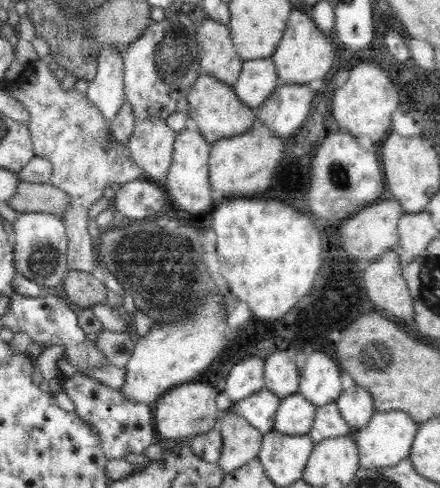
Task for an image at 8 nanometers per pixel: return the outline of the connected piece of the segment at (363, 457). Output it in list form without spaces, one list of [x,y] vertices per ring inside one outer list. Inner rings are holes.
[[[399,410],[385,412],[374,411],[369,422],[363,428],[349,432],[351,439],[359,451],[359,467],[377,468],[395,466],[399,461],[409,456],[409,448],[419,424],[413,421],[407,413]]]

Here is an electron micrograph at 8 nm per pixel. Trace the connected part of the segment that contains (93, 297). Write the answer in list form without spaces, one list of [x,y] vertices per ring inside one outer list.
[[[70,269],[65,279],[64,291],[69,302],[76,308],[91,308],[105,303],[108,298],[108,289],[104,282],[90,272]]]

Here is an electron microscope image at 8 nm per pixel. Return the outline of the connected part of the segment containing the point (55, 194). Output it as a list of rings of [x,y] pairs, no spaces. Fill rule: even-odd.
[[[20,181],[17,194],[10,199],[8,205],[18,214],[43,212],[64,219],[64,213],[71,203],[69,196],[52,183]]]

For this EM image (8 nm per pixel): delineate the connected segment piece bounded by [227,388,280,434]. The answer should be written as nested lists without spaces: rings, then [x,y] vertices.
[[[263,388],[241,400],[233,401],[227,408],[241,415],[259,433],[265,434],[273,429],[273,418],[279,401],[277,395]]]

